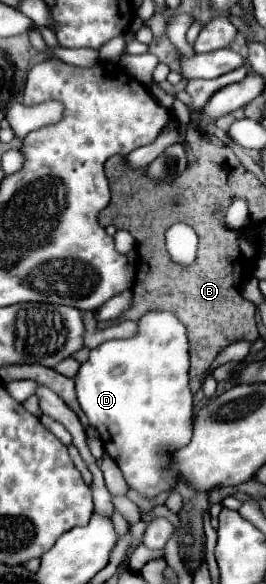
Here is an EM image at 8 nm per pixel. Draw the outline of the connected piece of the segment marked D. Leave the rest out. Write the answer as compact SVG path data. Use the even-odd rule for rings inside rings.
M147 312L137 322L137 334L123 340L107 340L91 350L87 362L75 376L77 398L89 424L101 434L107 454L119 464L127 484L147 498L153 498L175 486L175 474L167 472L169 450L185 446L191 440L193 394L189 390L189 342L187 328L173 312Z

